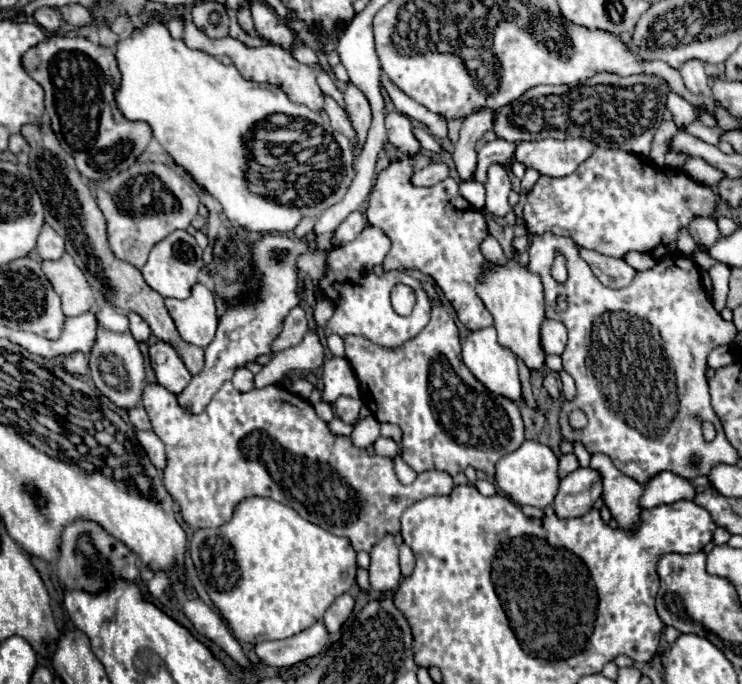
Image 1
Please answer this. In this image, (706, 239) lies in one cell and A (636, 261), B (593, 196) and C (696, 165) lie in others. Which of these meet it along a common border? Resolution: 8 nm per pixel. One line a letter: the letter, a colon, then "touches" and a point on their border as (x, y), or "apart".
A: apart
B: touches (699, 216)
C: apart

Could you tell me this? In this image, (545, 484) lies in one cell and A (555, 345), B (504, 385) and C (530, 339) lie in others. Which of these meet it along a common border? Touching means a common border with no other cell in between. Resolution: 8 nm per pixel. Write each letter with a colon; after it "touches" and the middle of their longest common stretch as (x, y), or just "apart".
A: apart
B: apart
C: apart

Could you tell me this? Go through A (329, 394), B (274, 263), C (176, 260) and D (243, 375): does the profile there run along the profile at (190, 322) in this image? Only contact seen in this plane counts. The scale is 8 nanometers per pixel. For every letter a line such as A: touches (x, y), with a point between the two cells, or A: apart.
A: apart
B: touches (215, 332)
C: touches (186, 297)
D: apart

